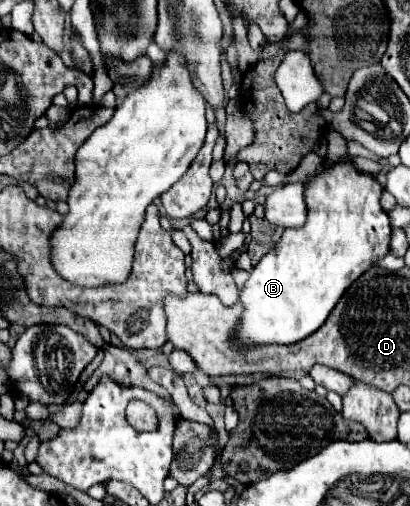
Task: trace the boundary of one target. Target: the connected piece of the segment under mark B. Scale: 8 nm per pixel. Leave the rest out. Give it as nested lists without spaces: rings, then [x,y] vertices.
[[[350,158],[338,160],[334,164],[322,162],[322,172],[306,186],[306,206],[308,218],[300,230],[286,228],[278,244],[252,268],[250,278],[240,290],[240,304],[244,306],[240,322],[232,332],[232,344],[240,350],[254,346],[280,344],[290,346],[312,332],[316,332],[344,294],[344,290],[370,268],[372,260],[388,254],[390,250],[390,218],[380,206],[380,184],[370,176],[352,168]]]

